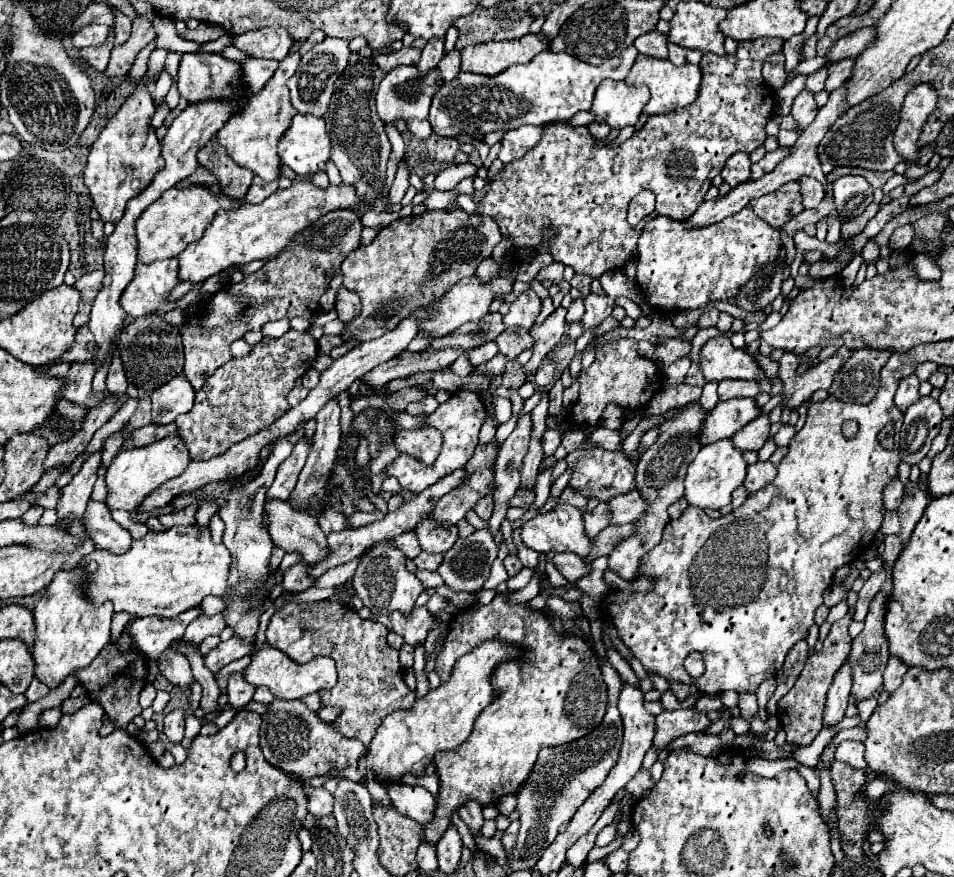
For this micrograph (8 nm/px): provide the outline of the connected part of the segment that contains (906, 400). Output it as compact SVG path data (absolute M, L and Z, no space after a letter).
M911 375L911 377L905 377L901 383L899 383L899 389L895 393L895 407L899 411L905 413L905 409L909 405L913 405L915 401L919 399L919 379L917 375Z

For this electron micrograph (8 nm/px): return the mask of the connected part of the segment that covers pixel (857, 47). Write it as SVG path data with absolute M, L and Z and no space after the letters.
M865 27L865 29L859 29L857 33L849 33L845 37L841 37L841 41L837 41L829 53L825 55L825 59L829 63L835 63L835 61L841 61L845 57L857 57L865 45L869 45L869 41L873 41L873 27Z

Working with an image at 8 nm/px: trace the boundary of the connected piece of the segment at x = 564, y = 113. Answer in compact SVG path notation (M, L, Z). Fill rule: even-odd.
M631 45L619 57L603 65L583 63L569 53L539 53L529 65L511 65L497 77L461 73L457 81L445 83L433 97L429 121L437 135L453 137L457 133L473 135L475 131L509 131L521 125L543 127L553 121L569 121L579 111L589 111L595 89L603 79L625 79L637 59L637 49Z

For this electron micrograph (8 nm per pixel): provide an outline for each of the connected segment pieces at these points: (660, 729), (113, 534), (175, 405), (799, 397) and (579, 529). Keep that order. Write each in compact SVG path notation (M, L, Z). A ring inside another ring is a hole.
M677 709L677 711L663 711L657 717L657 737L653 745L665 749L673 739L687 735L687 733L701 733L711 725L705 713L695 709Z
M89 501L87 511L83 515L83 525L95 547L109 549L111 553L119 553L119 547L131 545L131 535L119 523L113 521L111 511L101 501Z
M185 375L175 377L173 381L165 383L161 389L155 389L151 395L153 403L153 415L151 423L167 425L177 419L177 415L187 413L193 407L195 391L185 379Z
M839 349L827 361L819 363L817 367L811 367L809 371L805 371L801 375L793 375L793 377L791 377L791 355L785 353L779 361L779 367L781 367L779 373L781 373L781 381L783 381L781 407L795 411L799 405L807 403L815 391L829 389L829 385L833 381L833 373L837 373L837 367L841 367L841 361L845 361L845 357L849 357L849 353L851 353L851 349Z
M567 503L541 513L521 527L521 541L537 553L571 551L579 557L589 553L591 539L583 531L583 513Z

